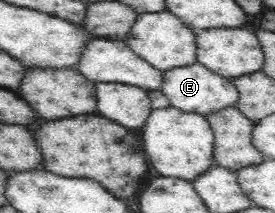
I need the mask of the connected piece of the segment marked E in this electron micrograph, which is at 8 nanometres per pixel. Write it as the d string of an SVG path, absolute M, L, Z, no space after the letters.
M198 62L163 71L161 72L161 78L161 90L169 99L169 105L177 107L180 111L196 112L205 116L210 112L233 106L238 99L238 92L228 78L210 71Z

